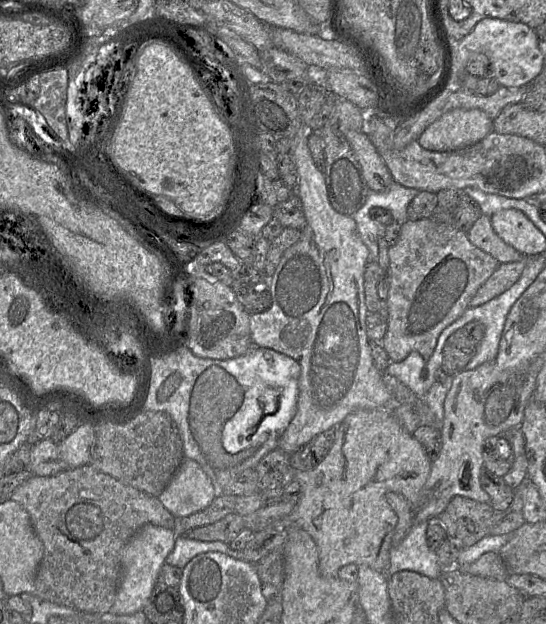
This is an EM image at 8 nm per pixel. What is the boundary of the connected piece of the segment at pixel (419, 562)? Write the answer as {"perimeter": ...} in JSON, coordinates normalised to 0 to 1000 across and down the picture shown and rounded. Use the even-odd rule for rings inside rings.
{"perimeter":[[[775,835],[751,848],[725,877],[714,880],[709,925],[733,915],[756,915],[789,928],[806,928],[813,915],[797,883],[782,873],[780,849],[784,835]]]}

